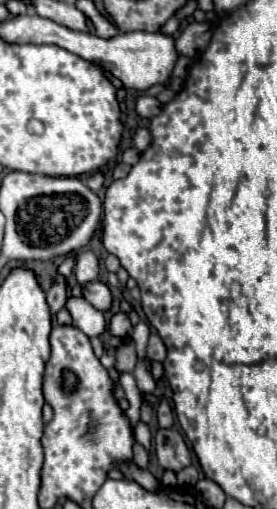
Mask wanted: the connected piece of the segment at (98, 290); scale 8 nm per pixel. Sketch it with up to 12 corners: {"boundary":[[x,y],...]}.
{"boundary":[[103,282],[83,286],[83,298],[99,312],[111,310],[111,290]]}

